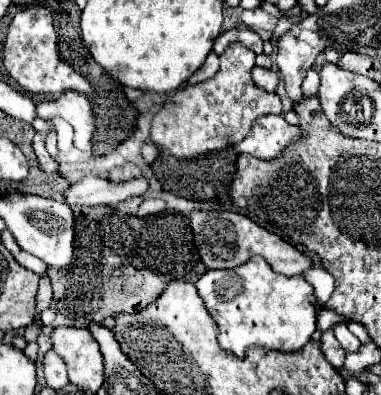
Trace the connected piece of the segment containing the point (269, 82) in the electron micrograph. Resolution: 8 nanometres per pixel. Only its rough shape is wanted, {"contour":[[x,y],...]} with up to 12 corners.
{"contour":[[262,67],[252,69],[252,81],[264,91],[276,91],[278,73]]}

